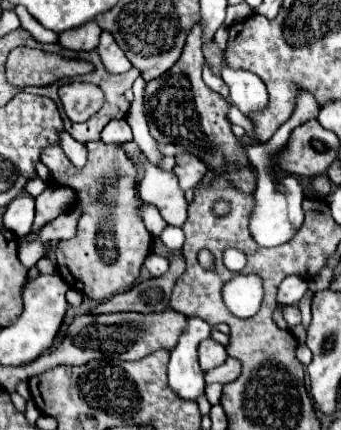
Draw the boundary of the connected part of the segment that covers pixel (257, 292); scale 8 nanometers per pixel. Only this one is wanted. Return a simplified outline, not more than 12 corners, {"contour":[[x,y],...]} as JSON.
{"contour":[[236,275],[224,285],[234,315],[252,317],[264,291],[256,275]]}

